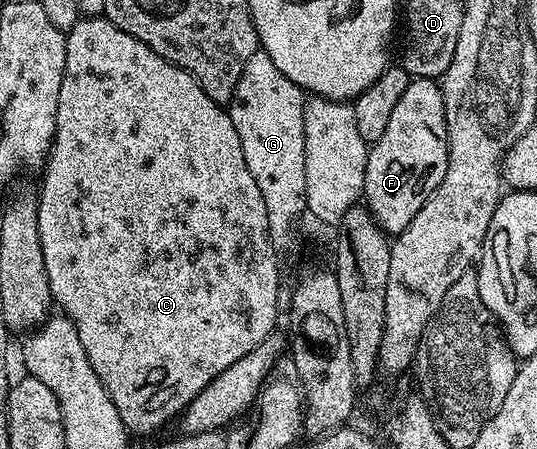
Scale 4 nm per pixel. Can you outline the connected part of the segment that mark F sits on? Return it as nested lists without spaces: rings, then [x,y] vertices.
[[[411,77],[408,88],[404,88],[404,96],[400,96],[400,104],[396,104],[388,120],[384,136],[372,143],[366,155],[362,189],[364,205],[381,230],[385,230],[387,235],[397,236],[412,224],[412,216],[424,208],[424,200],[436,192],[440,180],[444,180],[444,172],[448,172],[448,132],[441,85],[433,78]]]

